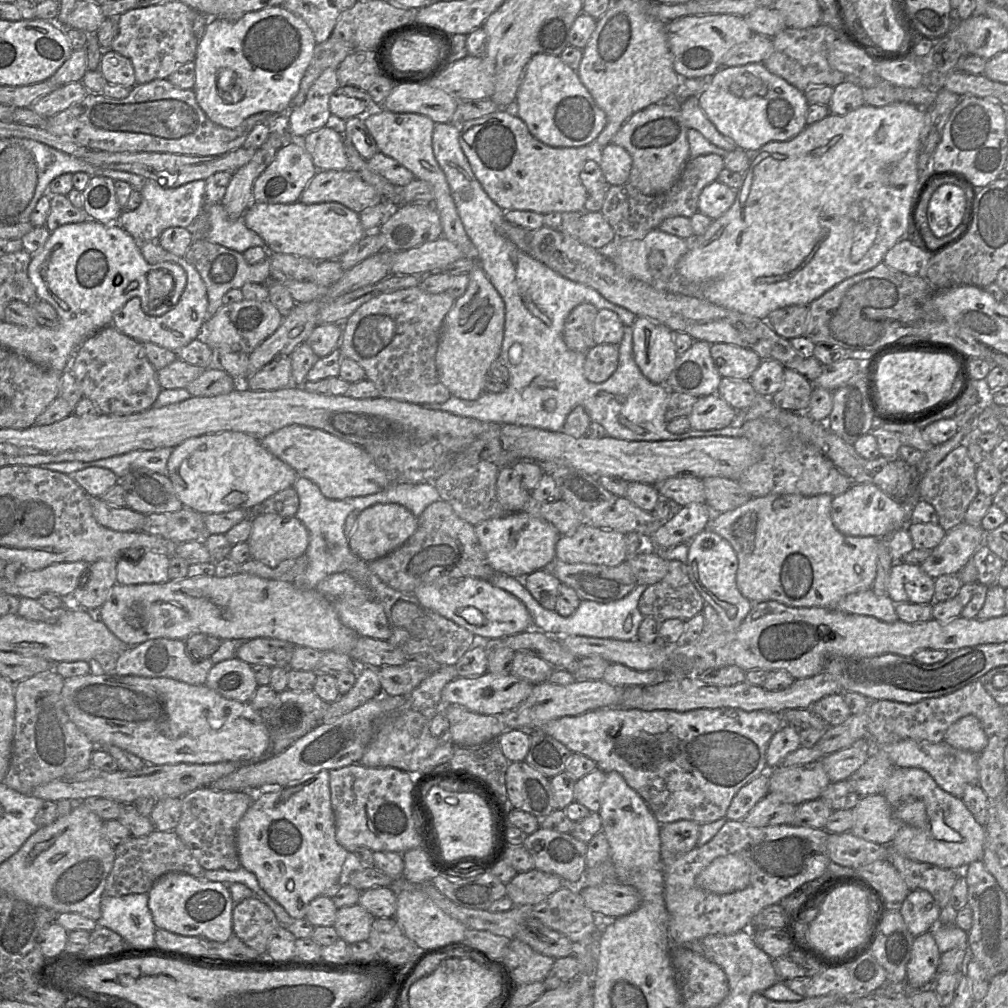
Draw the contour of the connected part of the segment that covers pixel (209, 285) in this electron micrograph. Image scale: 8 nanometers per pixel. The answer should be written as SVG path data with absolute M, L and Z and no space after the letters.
M195 237L184 258L195 267L205 283L208 298L207 319L213 316L223 304L223 296L231 289L241 289L246 283L265 284L270 279L270 263L266 258L249 264L242 253L213 243L202 237Z

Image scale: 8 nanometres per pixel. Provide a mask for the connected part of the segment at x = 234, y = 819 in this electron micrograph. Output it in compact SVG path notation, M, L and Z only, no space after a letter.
M198 788L181 798L181 817L174 829L204 870L235 871L240 867L236 847L237 826L254 800L253 792Z

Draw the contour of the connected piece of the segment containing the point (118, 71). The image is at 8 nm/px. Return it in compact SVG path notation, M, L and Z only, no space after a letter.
M112 49L103 50L99 71L109 84L133 88L136 85L131 61Z

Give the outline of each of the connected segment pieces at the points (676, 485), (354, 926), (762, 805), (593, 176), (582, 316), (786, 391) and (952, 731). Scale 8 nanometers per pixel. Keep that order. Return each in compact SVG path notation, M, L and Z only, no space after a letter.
M672 477L654 486L660 497L673 500L680 506L705 503L706 495L701 479L695 477Z
M359 904L339 908L333 925L340 939L348 944L366 941L375 917Z
M768 794L742 819L749 826L765 827L791 824L797 806L783 800L781 795Z
M596 158L586 161L580 173L580 179L587 191L584 210L586 212L601 211L610 185L607 183Z
M583 303L574 308L565 320L563 339L567 347L575 352L586 353L594 345L594 322L598 309Z
M785 369L783 385L770 399L782 409L805 412L810 404L814 384L792 369Z
M967 715L948 727L943 741L955 748L979 754L987 745L988 737L979 719Z

